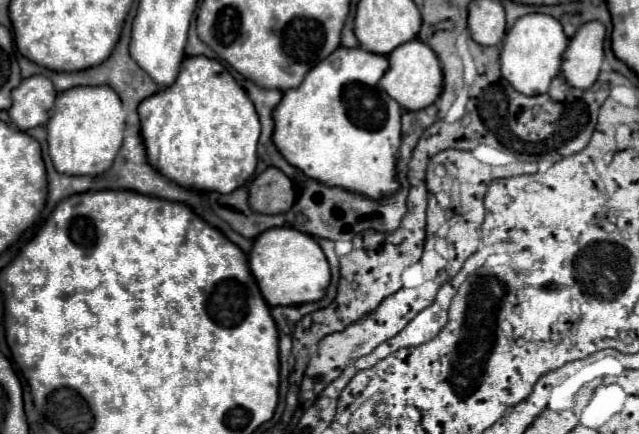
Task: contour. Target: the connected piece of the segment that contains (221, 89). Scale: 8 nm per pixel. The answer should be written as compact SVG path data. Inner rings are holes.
M185 58L173 86L139 104L139 118L149 164L183 188L231 194L255 172L261 124L253 102L219 60Z

